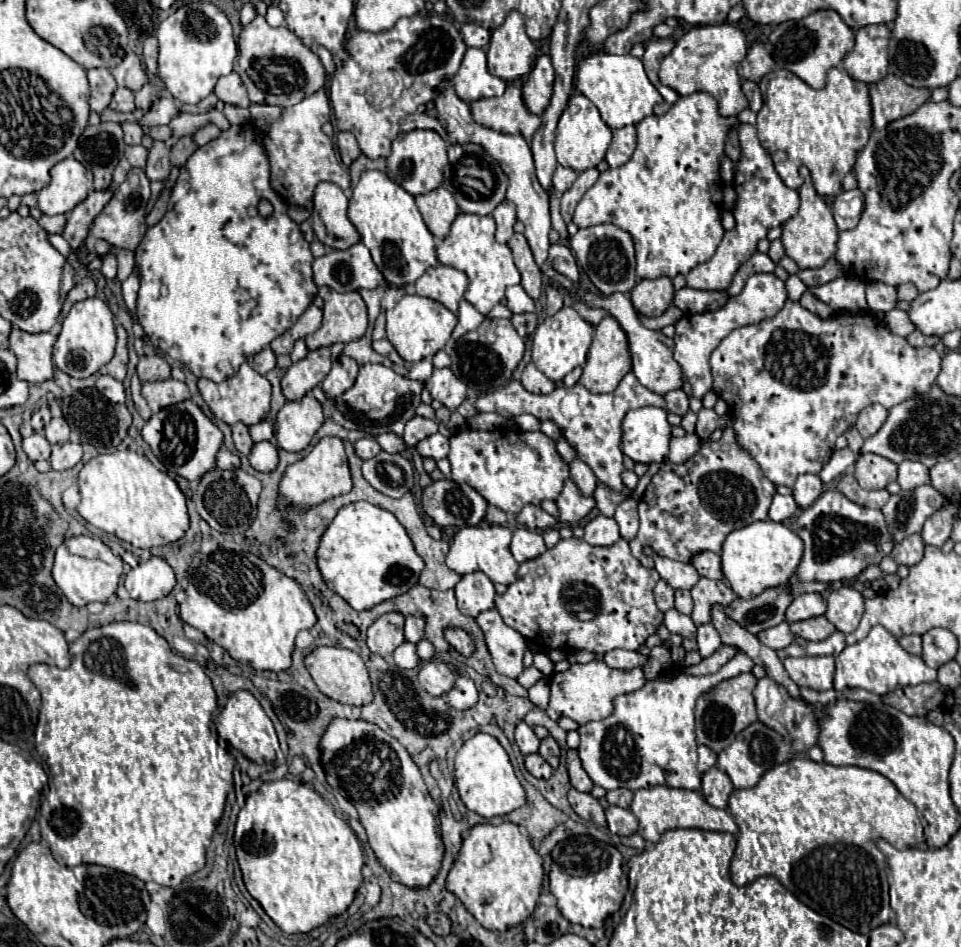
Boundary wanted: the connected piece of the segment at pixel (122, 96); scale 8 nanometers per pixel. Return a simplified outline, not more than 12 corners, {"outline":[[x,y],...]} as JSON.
{"outline":[[126,87],[114,93],[110,107],[134,111],[134,93]]}

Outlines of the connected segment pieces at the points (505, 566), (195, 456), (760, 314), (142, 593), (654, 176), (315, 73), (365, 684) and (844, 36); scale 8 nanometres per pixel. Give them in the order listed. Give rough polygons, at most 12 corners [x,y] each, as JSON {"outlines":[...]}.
{"outlines":[[[504,525],[456,531],[446,565],[514,583],[518,563]],[[194,401],[154,413],[142,439],[168,471],[196,481],[224,435]],[[758,273],[722,309],[676,323],[674,359],[694,397],[712,389],[708,359],[738,327],[774,317],[786,285]],[[150,557],[126,573],[132,599],[158,601],[176,577],[162,557]],[[706,93],[636,125],[574,223],[632,235],[638,279],[722,241],[726,123]],[[242,27],[236,73],[252,103],[318,91],[326,71],[288,27]],[[316,647],[306,669],[318,689],[346,705],[368,705],[362,657]],[[836,11],[784,21],[768,39],[776,65],[814,89],[854,47]]]}

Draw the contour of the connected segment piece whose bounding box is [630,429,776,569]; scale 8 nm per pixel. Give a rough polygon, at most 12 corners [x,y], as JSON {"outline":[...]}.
{"outline":[[734,431],[664,463],[630,551],[680,563],[768,517],[776,487]]}

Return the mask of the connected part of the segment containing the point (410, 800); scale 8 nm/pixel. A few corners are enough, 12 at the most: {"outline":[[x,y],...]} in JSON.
{"outline":[[332,719],[326,781],[360,815],[390,877],[428,887],[438,805],[408,751]]}

